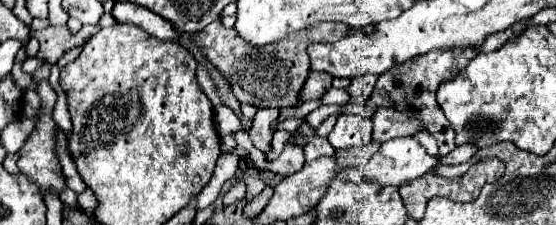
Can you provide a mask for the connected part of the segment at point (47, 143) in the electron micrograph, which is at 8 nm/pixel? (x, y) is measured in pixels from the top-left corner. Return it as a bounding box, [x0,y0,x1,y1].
[18,81,66,193]

